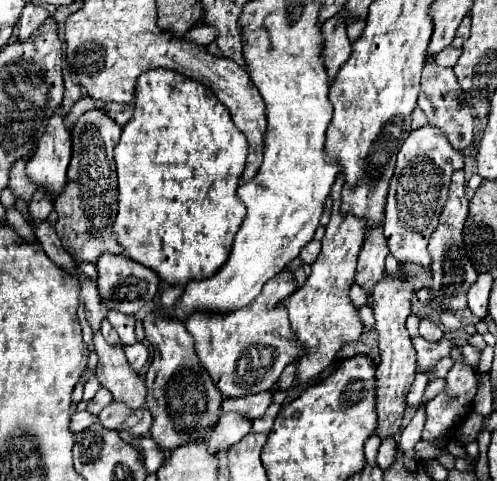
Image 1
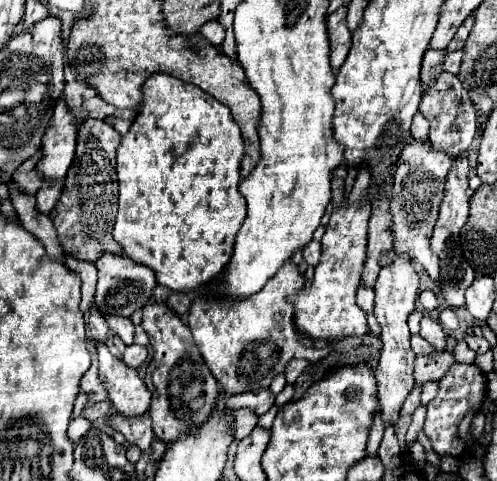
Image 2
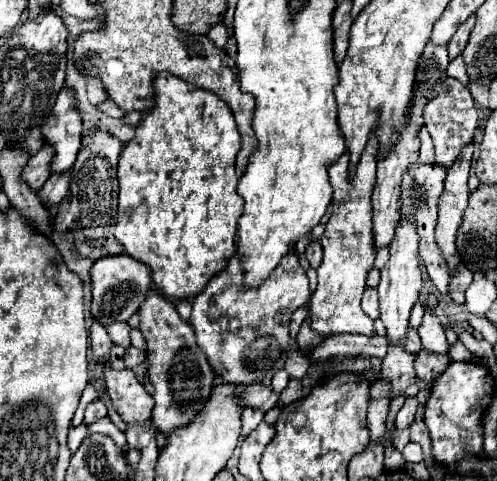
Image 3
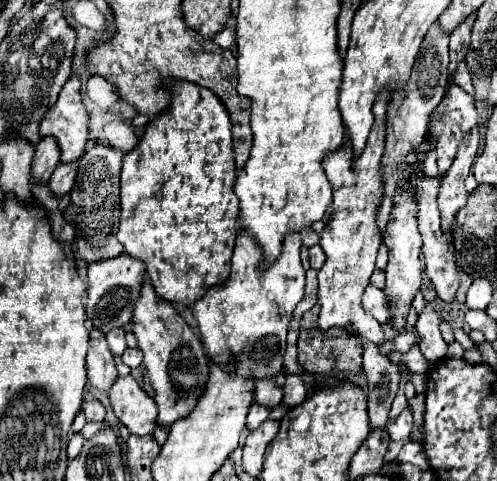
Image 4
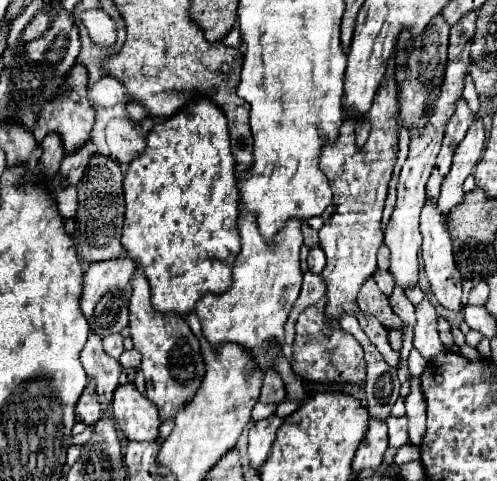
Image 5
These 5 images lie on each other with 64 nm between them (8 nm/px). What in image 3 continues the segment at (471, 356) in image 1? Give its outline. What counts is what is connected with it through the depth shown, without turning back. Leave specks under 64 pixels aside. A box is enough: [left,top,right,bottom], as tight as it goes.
[448,340,472,362]

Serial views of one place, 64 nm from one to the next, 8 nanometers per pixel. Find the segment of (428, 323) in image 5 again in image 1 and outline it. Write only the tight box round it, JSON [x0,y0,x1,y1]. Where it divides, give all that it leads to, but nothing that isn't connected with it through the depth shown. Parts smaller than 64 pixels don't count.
[420,320,444,342]

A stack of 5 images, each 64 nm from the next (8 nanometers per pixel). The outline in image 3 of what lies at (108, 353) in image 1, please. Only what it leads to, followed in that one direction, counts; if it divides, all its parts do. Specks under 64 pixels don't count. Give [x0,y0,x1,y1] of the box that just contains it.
[102,362,154,424]

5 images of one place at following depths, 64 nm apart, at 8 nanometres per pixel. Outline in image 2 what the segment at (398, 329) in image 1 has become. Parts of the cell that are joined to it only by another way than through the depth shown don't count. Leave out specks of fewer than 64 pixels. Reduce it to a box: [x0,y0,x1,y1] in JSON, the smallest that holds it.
[374,256,418,426]

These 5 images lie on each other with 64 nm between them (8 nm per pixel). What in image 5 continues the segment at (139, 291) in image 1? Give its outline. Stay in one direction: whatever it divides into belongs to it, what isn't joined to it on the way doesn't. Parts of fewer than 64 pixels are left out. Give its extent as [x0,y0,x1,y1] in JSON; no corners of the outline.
[80,258,138,338]

